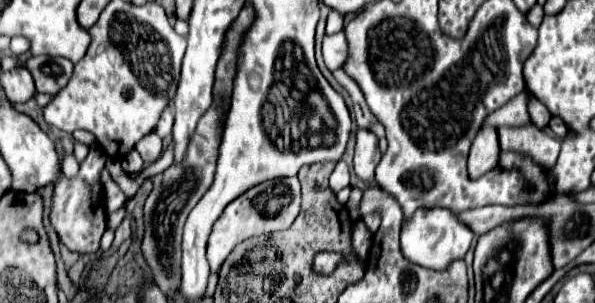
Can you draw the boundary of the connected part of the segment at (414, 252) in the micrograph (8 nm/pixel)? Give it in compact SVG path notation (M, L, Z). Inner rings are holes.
M418 208L410 218L402 220L400 230L400 250L402 254L424 268L442 270L448 266L448 262L456 258L464 258L464 254L470 248L474 234L472 230L458 220L458 216L448 208Z

